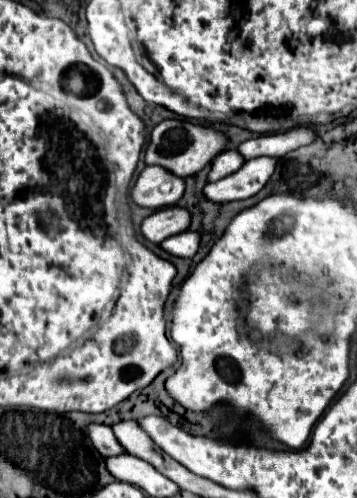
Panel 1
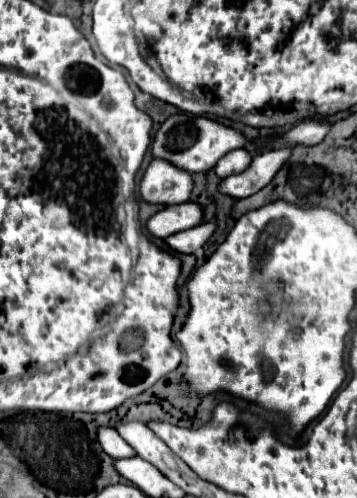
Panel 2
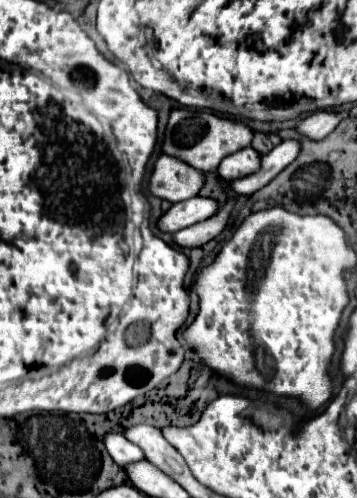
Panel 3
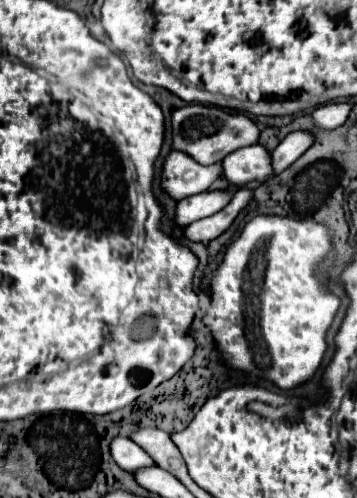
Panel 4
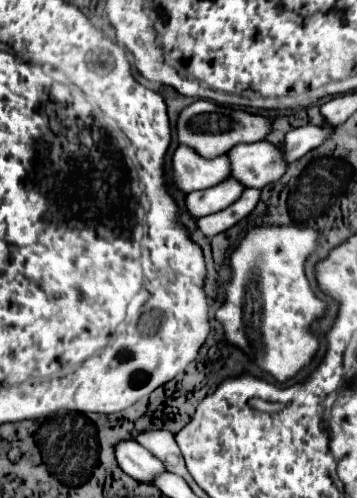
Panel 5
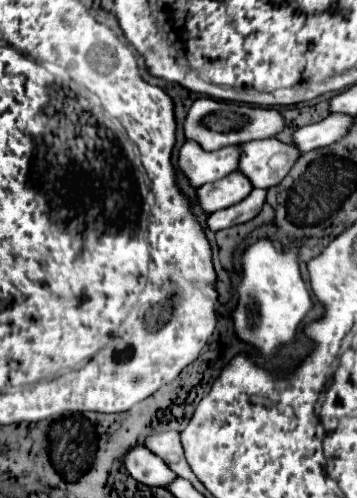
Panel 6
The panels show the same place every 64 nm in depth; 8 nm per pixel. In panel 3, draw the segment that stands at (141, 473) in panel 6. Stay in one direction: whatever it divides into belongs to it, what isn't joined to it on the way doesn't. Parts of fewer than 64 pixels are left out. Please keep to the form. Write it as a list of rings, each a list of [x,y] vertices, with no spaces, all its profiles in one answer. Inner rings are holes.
[[[110,432],[108,436],[104,436],[104,446],[108,448],[108,454],[116,460],[116,464],[126,466],[130,462],[138,462],[144,460],[142,450],[136,444],[130,444],[122,434],[118,432]]]

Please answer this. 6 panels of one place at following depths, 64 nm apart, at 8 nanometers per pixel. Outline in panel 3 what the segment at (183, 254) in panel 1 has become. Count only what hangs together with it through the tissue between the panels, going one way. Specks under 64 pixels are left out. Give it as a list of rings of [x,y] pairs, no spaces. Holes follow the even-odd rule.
[[[226,202],[226,204],[220,208],[218,214],[214,214],[212,218],[208,218],[208,220],[204,220],[204,222],[198,222],[198,224],[194,224],[194,226],[188,226],[188,228],[176,232],[176,234],[172,236],[172,240],[174,240],[178,246],[182,246],[182,248],[200,248],[200,246],[204,246],[206,242],[210,242],[214,236],[218,236],[218,234],[224,230],[226,220],[228,220],[228,214],[230,214],[230,210],[232,210],[232,204],[234,204],[234,202]]]

